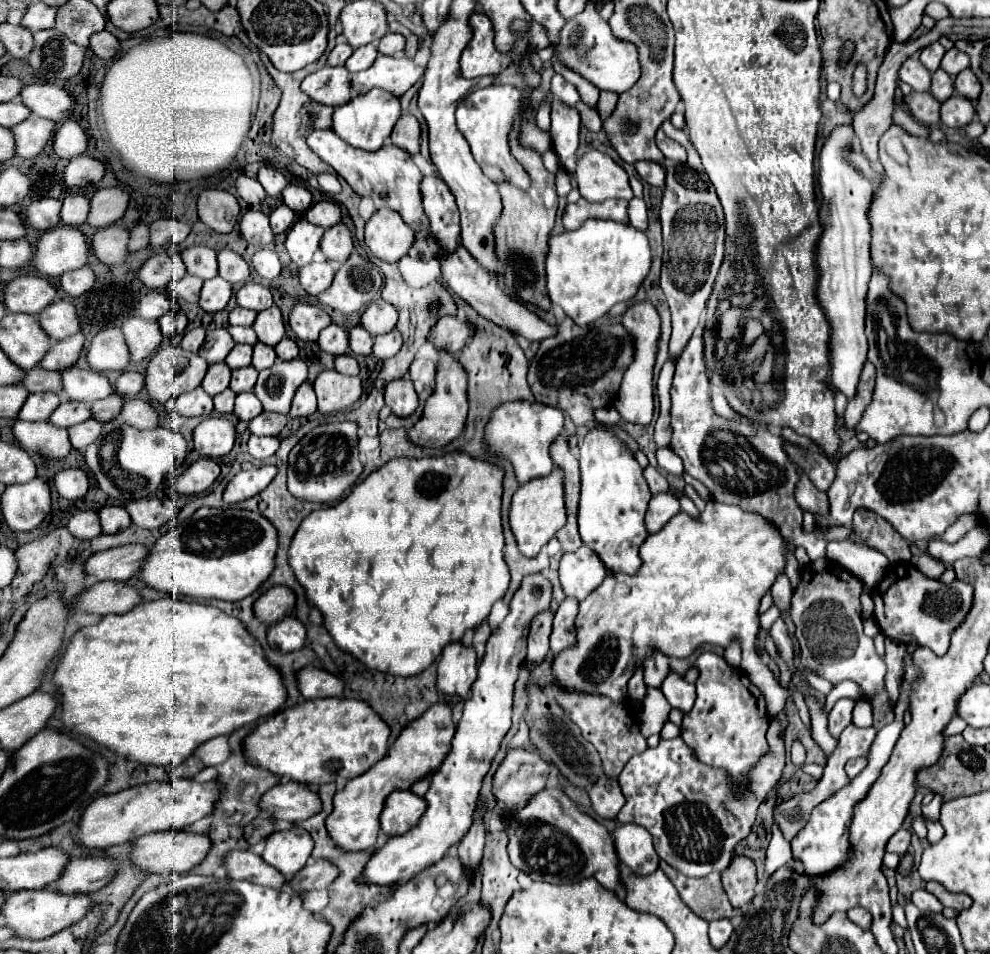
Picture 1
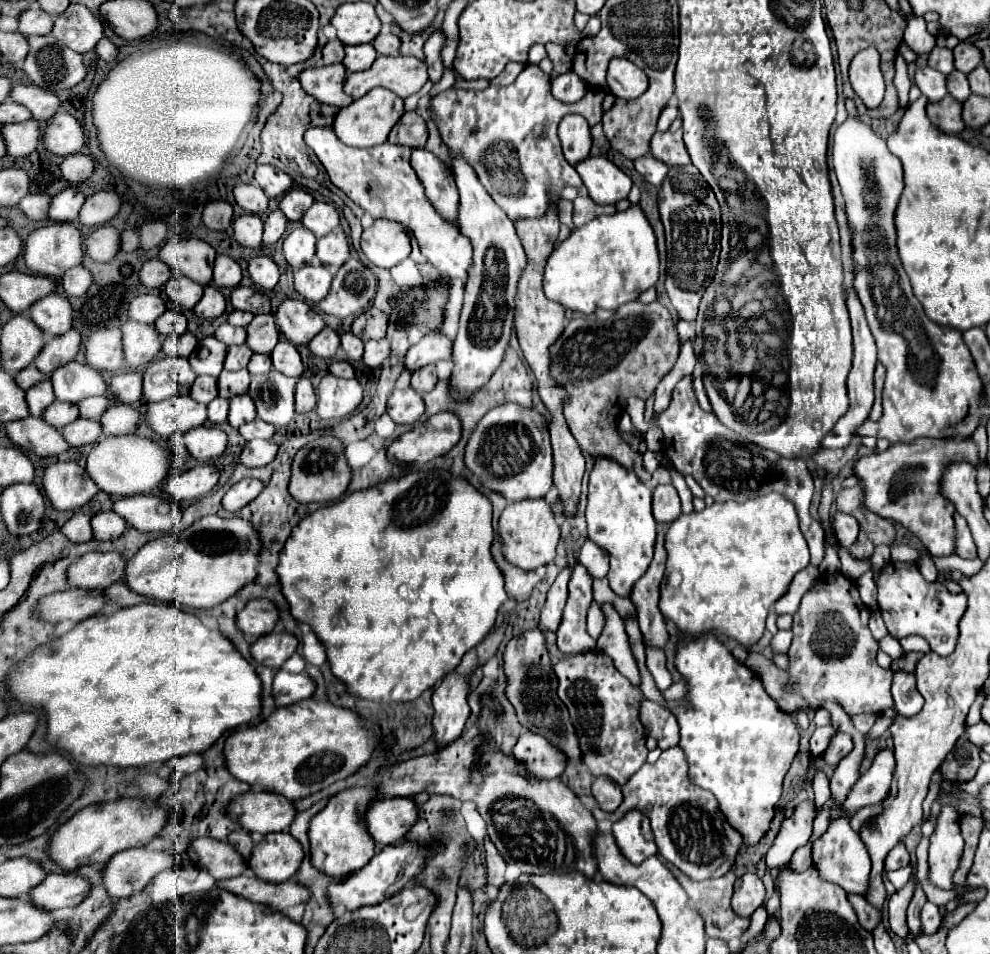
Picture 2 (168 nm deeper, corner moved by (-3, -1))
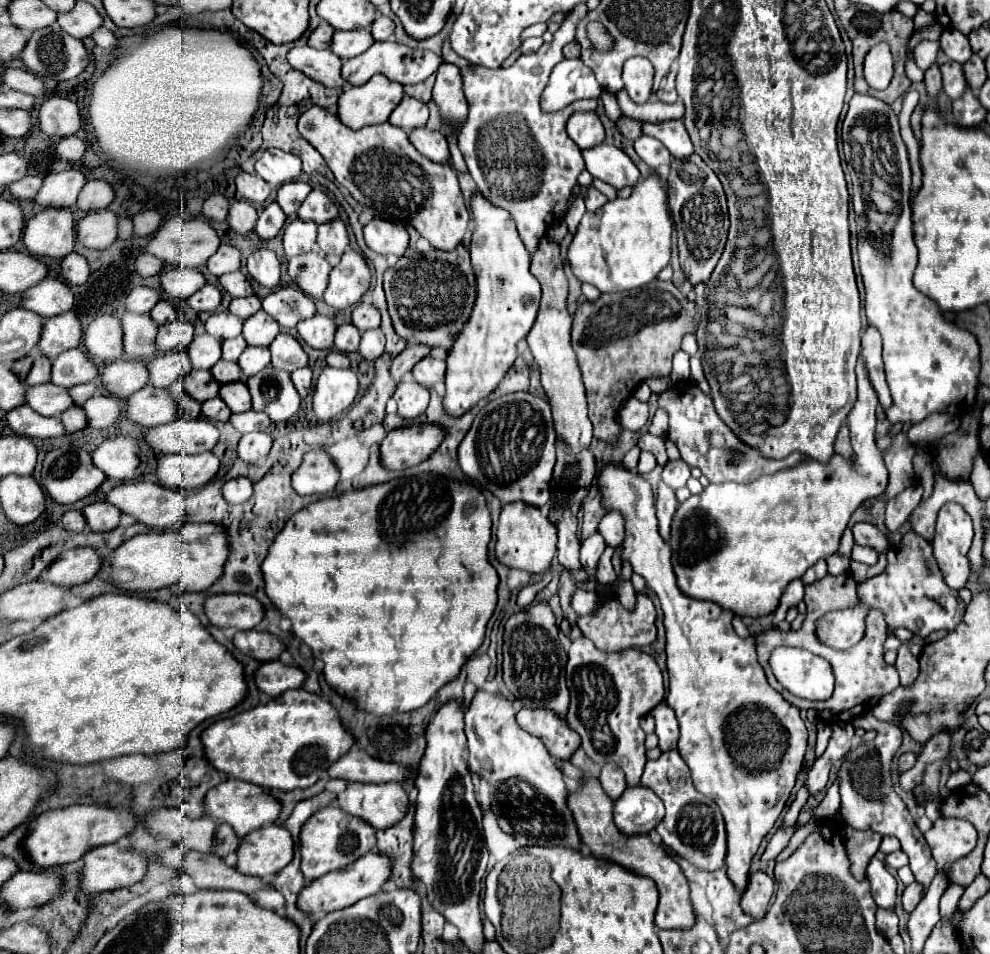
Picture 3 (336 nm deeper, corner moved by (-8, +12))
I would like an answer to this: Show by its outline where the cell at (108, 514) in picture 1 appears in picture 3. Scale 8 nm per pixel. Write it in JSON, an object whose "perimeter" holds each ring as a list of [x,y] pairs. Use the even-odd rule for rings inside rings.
{"perimeter":[[[95,502],[83,508],[83,516],[93,532],[107,532],[119,526],[121,512],[109,502]]]}

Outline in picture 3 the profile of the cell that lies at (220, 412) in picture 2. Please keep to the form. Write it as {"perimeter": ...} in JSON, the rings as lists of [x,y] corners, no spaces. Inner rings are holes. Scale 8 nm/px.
{"perimeter":[[[211,398],[201,404],[201,418],[207,418],[209,422],[227,422],[231,416],[231,410],[227,410],[227,404],[221,398]]]}

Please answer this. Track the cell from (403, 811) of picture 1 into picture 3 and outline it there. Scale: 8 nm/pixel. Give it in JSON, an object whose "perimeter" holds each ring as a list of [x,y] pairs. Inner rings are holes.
{"perimeter":[[[349,782],[347,788],[337,794],[337,804],[343,812],[365,820],[377,830],[389,828],[399,822],[409,808],[407,792],[401,788],[399,782]]]}

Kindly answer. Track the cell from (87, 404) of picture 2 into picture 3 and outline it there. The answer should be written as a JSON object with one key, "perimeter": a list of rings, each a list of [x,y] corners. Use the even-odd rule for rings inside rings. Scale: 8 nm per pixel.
{"perimeter":[[[89,382],[89,384],[73,386],[73,388],[69,390],[69,396],[73,398],[73,404],[75,404],[75,406],[83,406],[83,402],[87,402],[87,398],[91,398],[95,392],[97,392],[97,386],[95,386],[93,382]]]}

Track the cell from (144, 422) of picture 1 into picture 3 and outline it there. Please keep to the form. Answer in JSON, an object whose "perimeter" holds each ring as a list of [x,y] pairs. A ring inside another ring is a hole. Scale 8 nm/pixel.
{"perimeter":[[[91,396],[83,404],[85,416],[87,416],[87,426],[91,428],[109,428],[121,412],[121,406],[115,398],[111,396]]]}

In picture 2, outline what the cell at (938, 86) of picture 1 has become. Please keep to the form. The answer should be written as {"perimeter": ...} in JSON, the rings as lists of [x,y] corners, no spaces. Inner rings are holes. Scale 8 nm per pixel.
{"perimeter":[[[952,71],[952,73],[946,77],[946,87],[948,87],[948,93],[950,93],[954,99],[958,99],[960,103],[970,97],[970,87],[968,87],[966,75],[960,73],[960,71]]]}

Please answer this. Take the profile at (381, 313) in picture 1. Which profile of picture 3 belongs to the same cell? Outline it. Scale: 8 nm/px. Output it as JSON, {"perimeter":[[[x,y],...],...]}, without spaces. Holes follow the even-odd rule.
{"perimeter":[[[361,302],[355,310],[353,310],[353,324],[365,332],[365,330],[371,330],[371,328],[379,328],[379,310],[375,310],[373,304],[367,304],[367,302]]]}

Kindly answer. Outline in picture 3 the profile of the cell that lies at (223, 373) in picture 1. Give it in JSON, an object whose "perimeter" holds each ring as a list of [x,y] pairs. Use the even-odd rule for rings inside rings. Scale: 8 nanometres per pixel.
{"perimeter":[[[191,370],[183,378],[179,378],[179,382],[181,382],[181,390],[171,388],[173,398],[177,402],[181,402],[183,392],[197,402],[205,402],[209,398],[215,398],[219,392],[219,382],[215,382],[215,378],[211,378],[209,370]]]}

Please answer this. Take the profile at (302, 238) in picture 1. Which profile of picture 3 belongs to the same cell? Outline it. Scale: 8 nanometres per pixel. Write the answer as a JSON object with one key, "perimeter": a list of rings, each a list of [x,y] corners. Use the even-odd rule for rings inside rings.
{"perimeter":[[[293,220],[283,230],[283,248],[287,256],[297,256],[303,252],[309,252],[317,238],[317,224],[315,222],[303,222]]]}

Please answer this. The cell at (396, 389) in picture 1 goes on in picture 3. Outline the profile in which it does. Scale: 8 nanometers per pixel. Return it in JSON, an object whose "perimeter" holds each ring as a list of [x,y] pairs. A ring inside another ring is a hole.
{"perimeter":[[[408,372],[397,384],[397,390],[395,390],[393,398],[395,398],[397,406],[399,406],[397,414],[401,418],[411,420],[411,418],[417,418],[417,416],[421,416],[425,412],[425,408],[429,404],[429,390],[419,386],[415,382],[412,373]]]}

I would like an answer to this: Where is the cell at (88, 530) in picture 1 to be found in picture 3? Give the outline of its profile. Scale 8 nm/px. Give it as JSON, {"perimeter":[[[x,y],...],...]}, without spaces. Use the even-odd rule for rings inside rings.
{"perimeter":[[[69,510],[61,518],[61,526],[69,532],[83,532],[87,528],[87,522],[85,522],[81,510]]]}

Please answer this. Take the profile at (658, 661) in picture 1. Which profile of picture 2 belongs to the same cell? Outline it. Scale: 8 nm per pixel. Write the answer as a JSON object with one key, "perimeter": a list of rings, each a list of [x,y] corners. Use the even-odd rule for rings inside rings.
{"perimeter":[[[664,531],[658,535],[654,561],[650,563],[646,575],[634,585],[632,601],[638,609],[638,625],[642,631],[642,643],[646,647],[664,649],[668,643],[668,629],[662,615],[658,615],[658,587],[664,575],[666,549],[664,549]]]}

